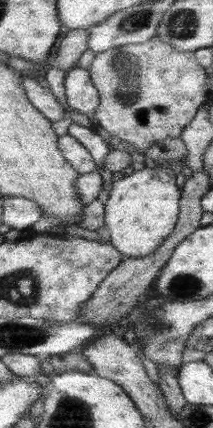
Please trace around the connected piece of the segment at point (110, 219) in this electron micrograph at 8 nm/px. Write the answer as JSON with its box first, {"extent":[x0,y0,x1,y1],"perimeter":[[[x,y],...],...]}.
{"extent":[105,164,183,259],"perimeter":[[[166,164],[137,170],[119,179],[105,205],[108,241],[128,258],[139,259],[155,255],[176,231],[182,212],[183,194],[177,186],[175,171]]]}

